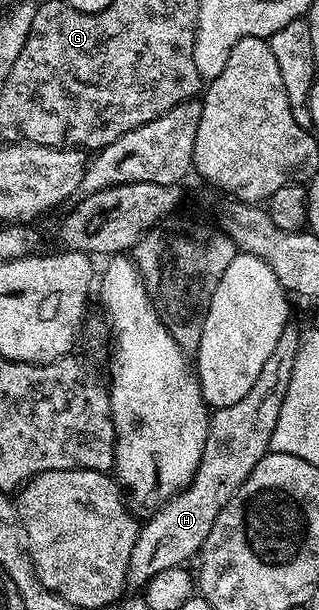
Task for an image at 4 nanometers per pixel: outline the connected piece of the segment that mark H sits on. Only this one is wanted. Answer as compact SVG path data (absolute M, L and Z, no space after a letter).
M288 325L284 333L280 333L280 341L276 341L276 349L264 361L264 369L260 369L260 377L256 377L256 385L236 401L236 405L219 407L211 414L210 432L208 441L204 441L204 453L192 481L179 495L173 495L171 499L159 507L157 511L149 516L147 523L143 522L138 529L138 540L132 545L132 561L128 565L126 574L129 586L138 589L145 588L156 573L164 573L164 569L181 567L189 564L201 551L208 533L212 533L212 525L216 525L216 517L220 517L220 509L232 501L236 489L244 485L244 481L256 469L259 461L270 451L272 441L272 429L276 429L276 417L280 417L280 405L284 405L284 393L288 393L288 381L292 381L292 365L296 365L296 353L301 345L303 336L298 335L294 325Z

